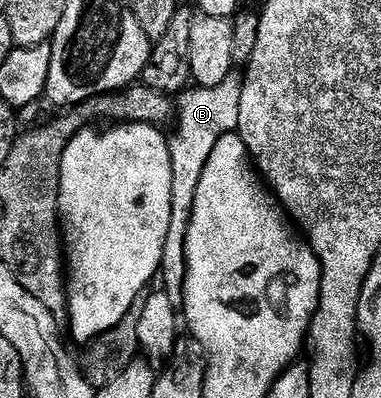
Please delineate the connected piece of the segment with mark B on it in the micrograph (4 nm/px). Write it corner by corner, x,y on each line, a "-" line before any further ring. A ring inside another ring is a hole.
234,71
214,88
202,88
200,86
189,88
179,94
176,101
176,129
175,135
169,138
168,150
171,155
171,223
170,232
166,237
166,246
163,247
162,263
160,264
160,280
162,279
162,289
170,297
174,306
181,306
184,302
185,272
188,269
188,258
185,251
185,239
188,238
189,223
192,221
194,195
197,185
201,181
202,171
205,170
206,160
210,157
214,144
218,139
228,133
237,130
239,108
241,106
243,74

